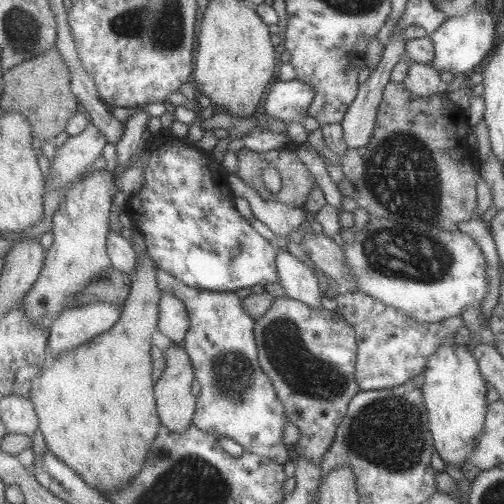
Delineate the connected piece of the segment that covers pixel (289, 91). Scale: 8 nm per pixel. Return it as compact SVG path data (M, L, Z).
M278 78L270 83L271 89L265 95L263 112L269 117L288 123L301 120L313 100L315 89L297 79L283 81Z

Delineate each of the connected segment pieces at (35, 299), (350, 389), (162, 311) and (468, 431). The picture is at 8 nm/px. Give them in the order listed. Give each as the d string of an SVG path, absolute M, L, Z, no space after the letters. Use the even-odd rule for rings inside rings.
M106 169L92 170L89 176L77 180L64 192L52 217L50 232L53 233L53 244L45 250L46 256L37 281L21 300L25 315L33 323L41 323L44 328L48 328L61 309L81 306L81 302L76 300L76 294L91 279L101 275L101 272L104 276L112 268L106 256L106 235L109 232L109 213L119 205L113 200L118 192L113 183L114 176L113 172Z
M275 297L265 314L254 319L253 338L259 367L269 377L276 397L287 414L287 420L295 425L301 434L295 443L295 454L298 458L309 460L311 464L319 464L321 454L325 454L335 436L335 428L345 416L349 400L359 390L353 377L357 349L353 327L341 315L335 316L335 313L325 308L313 309L288 297Z
M160 294L158 302L159 318L156 322L158 330L165 335L171 344L180 344L189 328L189 317L183 301L173 294Z
M441 343L426 359L422 374L421 396L427 410L433 448L445 466L455 465L461 468L461 463L467 461L467 455L471 453L481 433L488 405L485 393L489 387L481 377L477 362L466 345Z

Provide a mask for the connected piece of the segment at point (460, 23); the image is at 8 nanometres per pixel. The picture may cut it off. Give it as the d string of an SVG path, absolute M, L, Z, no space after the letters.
M471 5L460 16L448 18L437 26L437 30L428 37L433 43L433 60L429 66L439 71L451 71L452 74L468 74L473 66L477 66L493 46L493 32L495 32L495 17L491 5L486 7Z

